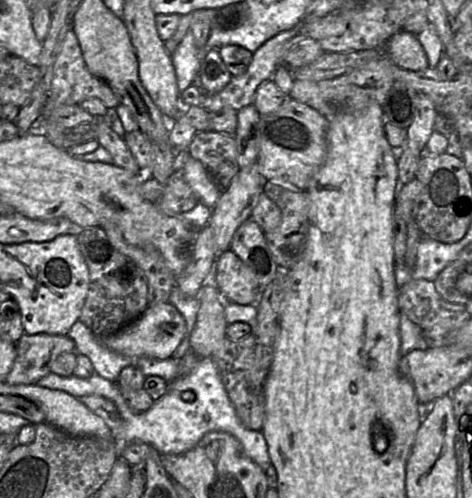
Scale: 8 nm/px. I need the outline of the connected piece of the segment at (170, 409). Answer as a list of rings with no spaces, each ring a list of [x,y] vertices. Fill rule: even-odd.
[[[211,357],[200,358],[190,374],[170,382],[167,392],[143,413],[131,411],[117,383],[104,379],[98,374],[82,379],[75,375],[65,377],[50,372],[41,378],[37,385],[64,391],[77,398],[97,395],[114,402],[122,419],[121,426],[117,430],[112,430],[117,457],[121,457],[123,449],[131,443],[146,443],[157,449],[161,455],[182,454],[196,446],[205,434],[222,431],[233,435],[240,442],[245,454],[265,472],[271,464],[267,442],[262,431],[251,430],[243,425]]]

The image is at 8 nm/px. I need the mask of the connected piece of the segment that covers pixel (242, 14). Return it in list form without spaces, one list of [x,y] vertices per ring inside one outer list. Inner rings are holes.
[[[244,2],[230,4],[217,9],[201,9],[182,15],[175,33],[165,42],[165,48],[172,55],[193,23],[207,22],[210,24],[210,29],[226,31],[242,26],[247,17],[248,8]]]

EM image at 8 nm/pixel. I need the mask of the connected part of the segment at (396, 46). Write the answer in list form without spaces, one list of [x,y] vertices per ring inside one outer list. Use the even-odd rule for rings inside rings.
[[[399,30],[386,41],[385,46],[391,60],[401,69],[422,71],[429,68],[427,55],[415,34]]]

